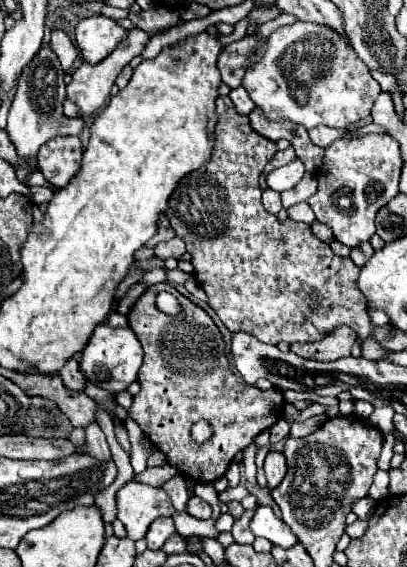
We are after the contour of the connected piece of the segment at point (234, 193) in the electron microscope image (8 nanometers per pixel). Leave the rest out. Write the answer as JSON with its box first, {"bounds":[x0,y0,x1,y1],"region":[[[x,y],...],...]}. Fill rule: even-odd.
{"bounds":[167,97,371,345],"region":[[[229,97],[217,99],[217,115],[213,157],[179,183],[167,209],[167,219],[177,237],[185,241],[187,251],[193,255],[191,263],[197,269],[195,279],[207,293],[209,305],[231,333],[245,331],[263,343],[275,345],[285,341],[291,345],[295,341],[319,341],[339,325],[353,327],[361,341],[365,341],[371,333],[371,323],[363,293],[355,287],[359,267],[349,257],[337,257],[327,243],[311,233],[309,225],[291,219],[279,223],[275,215],[269,215],[263,209],[259,175],[267,161],[277,153],[277,145],[255,133],[249,125],[249,117],[239,115]]]}

